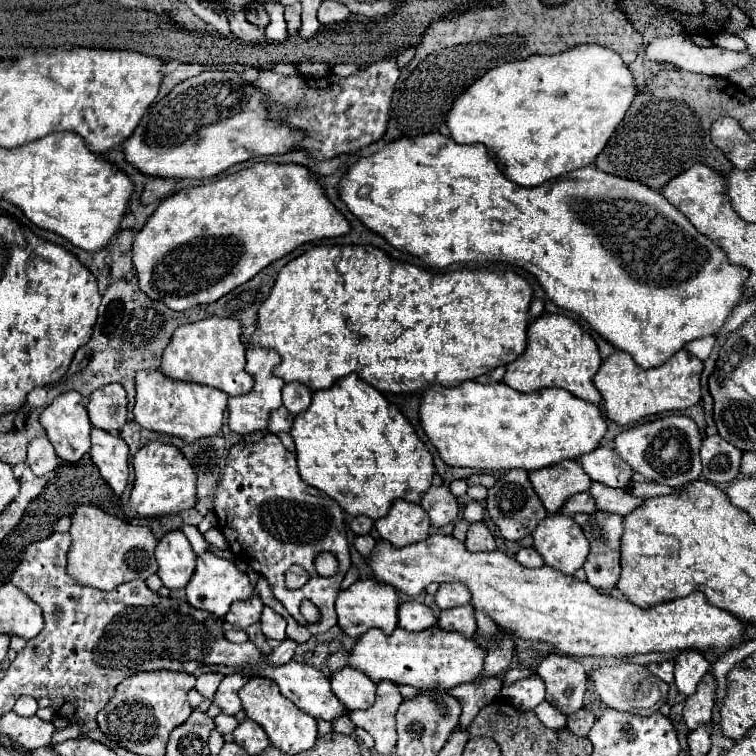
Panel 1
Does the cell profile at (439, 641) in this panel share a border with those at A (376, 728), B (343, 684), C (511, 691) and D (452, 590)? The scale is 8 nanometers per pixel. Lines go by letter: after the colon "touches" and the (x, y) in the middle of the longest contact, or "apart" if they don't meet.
A: touches (387, 680)
B: touches (363, 672)
C: apart
D: apart

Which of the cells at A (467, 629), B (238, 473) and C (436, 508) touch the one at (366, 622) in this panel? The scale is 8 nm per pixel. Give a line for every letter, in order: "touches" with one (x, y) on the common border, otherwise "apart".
A: apart
B: touches (334, 608)
C: apart

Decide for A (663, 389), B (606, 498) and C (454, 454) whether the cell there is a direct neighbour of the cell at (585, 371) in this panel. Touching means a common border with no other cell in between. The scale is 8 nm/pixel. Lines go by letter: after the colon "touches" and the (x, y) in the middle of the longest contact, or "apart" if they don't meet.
A: touches (596, 386)
B: apart
C: touches (552, 386)

